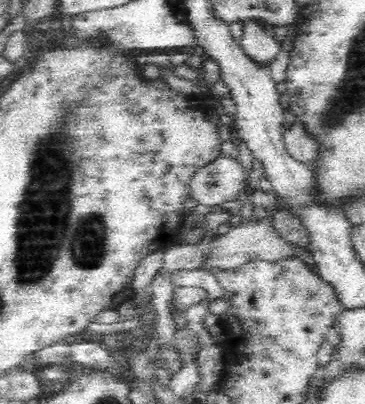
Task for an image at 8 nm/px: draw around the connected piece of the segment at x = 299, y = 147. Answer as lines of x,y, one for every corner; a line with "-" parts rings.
300,121
292,122
290,126
285,124
282,129
282,142
285,146
285,152
300,163
310,164
316,158
318,146
312,136
304,130

